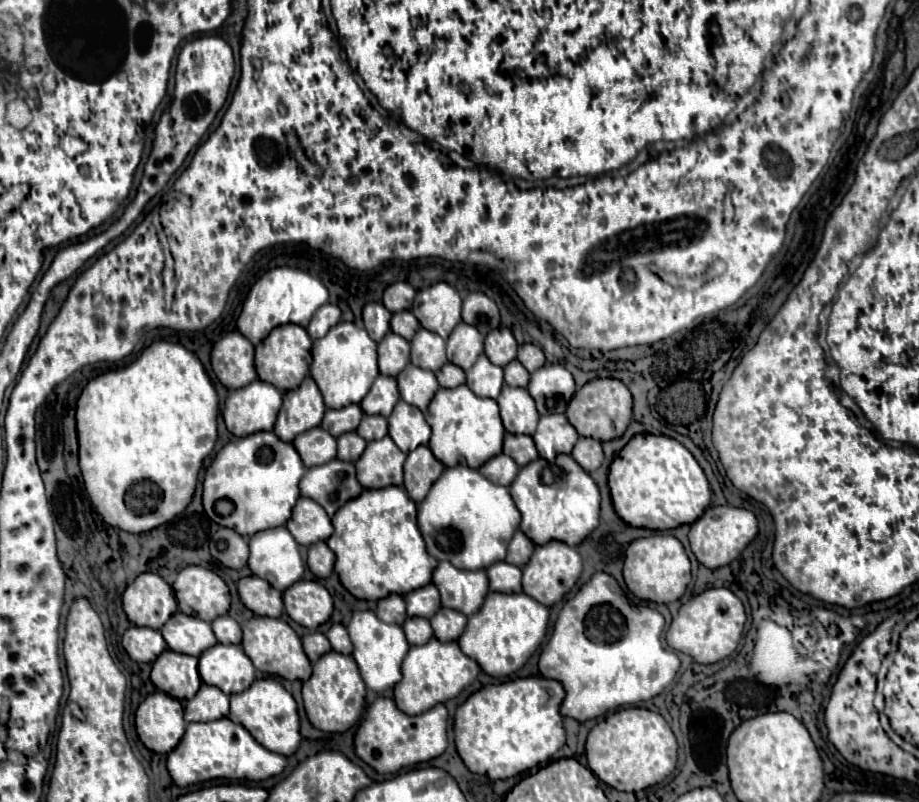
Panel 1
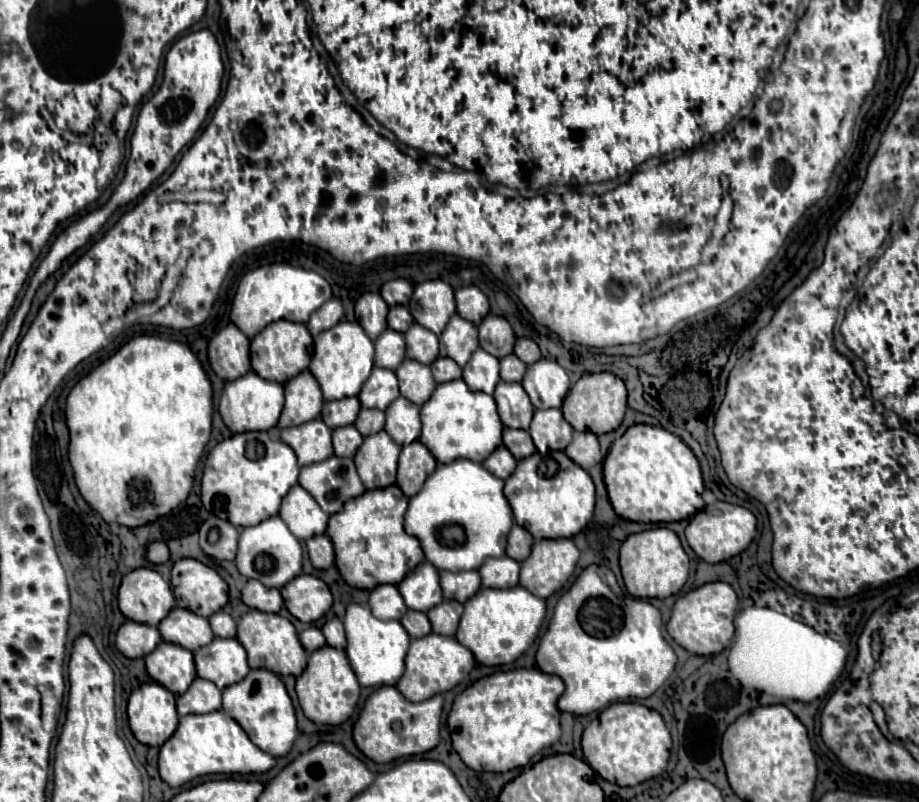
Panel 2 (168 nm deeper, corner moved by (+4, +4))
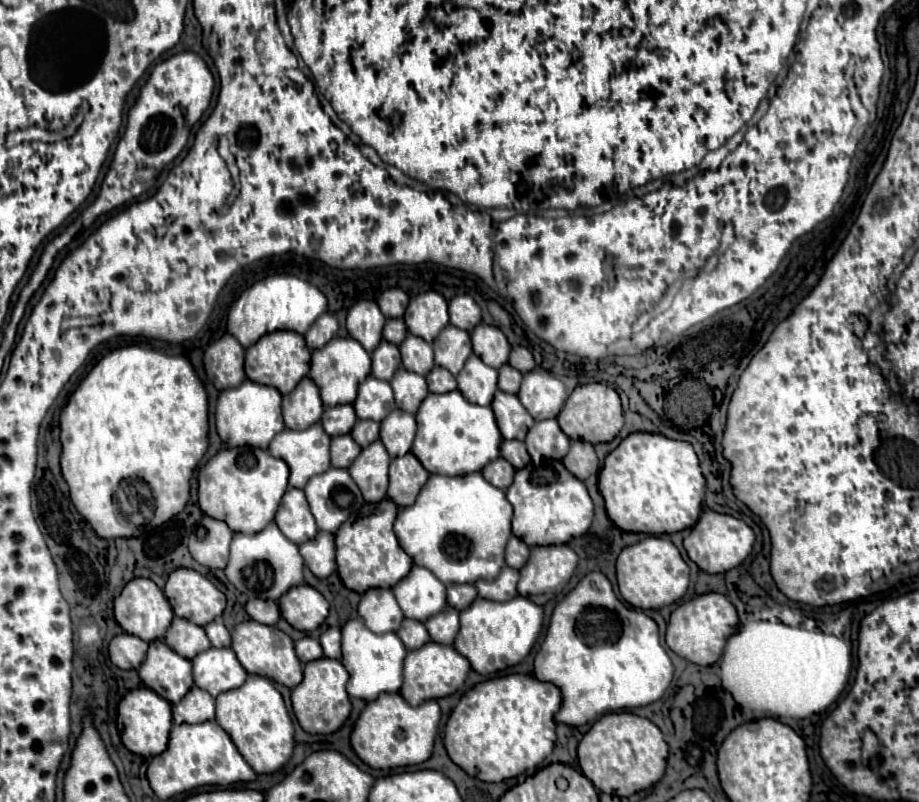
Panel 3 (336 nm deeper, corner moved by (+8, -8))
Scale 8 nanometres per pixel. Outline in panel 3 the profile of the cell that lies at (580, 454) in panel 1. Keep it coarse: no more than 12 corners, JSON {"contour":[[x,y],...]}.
{"contour":[[571,442],[563,464],[579,480],[599,472],[593,444]]}

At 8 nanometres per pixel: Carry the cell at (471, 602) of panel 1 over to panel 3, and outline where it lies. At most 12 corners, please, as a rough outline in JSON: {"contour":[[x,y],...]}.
{"contour":[[473,584],[447,586],[447,604],[465,610],[477,598]]}

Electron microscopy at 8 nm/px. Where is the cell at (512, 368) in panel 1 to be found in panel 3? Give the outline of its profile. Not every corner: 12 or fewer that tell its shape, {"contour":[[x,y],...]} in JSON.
{"contour":[[505,364],[499,368],[499,390],[517,394],[521,372]]}

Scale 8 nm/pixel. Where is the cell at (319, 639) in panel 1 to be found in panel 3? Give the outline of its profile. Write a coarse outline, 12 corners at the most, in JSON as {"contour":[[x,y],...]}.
{"contour":[[311,636],[295,642],[299,660],[311,662],[323,658],[321,644]]}

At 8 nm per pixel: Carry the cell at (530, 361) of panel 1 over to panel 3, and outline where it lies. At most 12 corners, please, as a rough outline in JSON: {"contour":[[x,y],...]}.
{"contour":[[523,346],[511,350],[509,364],[521,374],[535,368],[531,352]]}

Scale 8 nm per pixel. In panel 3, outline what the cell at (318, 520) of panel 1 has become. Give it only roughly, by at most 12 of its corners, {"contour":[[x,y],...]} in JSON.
{"contour":[[289,488],[275,522],[301,546],[317,534],[299,488]]}

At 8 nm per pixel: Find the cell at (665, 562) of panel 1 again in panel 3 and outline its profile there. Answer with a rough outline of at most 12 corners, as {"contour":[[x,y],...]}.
{"contour":[[649,536],[617,558],[621,596],[641,610],[683,598],[689,566]]}

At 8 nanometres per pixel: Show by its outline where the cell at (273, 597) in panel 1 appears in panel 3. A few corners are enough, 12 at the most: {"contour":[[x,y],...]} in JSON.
{"contour":[[253,598],[245,610],[255,622],[275,626],[281,618],[273,600]]}

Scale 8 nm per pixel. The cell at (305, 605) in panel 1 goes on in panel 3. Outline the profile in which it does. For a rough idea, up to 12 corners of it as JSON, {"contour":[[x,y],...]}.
{"contour":[[307,584],[291,588],[277,604],[281,616],[303,632],[329,614],[323,594]]}

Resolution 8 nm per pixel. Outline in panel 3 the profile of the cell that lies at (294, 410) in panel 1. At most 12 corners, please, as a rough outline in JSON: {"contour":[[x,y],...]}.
{"contour":[[303,378],[283,396],[283,420],[289,430],[319,422],[319,388]]}

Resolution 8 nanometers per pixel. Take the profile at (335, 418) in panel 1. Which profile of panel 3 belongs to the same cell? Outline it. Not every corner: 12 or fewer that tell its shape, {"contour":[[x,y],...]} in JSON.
{"contour":[[351,404],[325,408],[321,426],[329,436],[349,434],[357,422]]}

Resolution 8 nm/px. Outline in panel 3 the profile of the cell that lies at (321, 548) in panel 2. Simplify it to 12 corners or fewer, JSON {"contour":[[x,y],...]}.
{"contour":[[319,532],[299,546],[305,564],[317,578],[335,572],[331,532]]}

